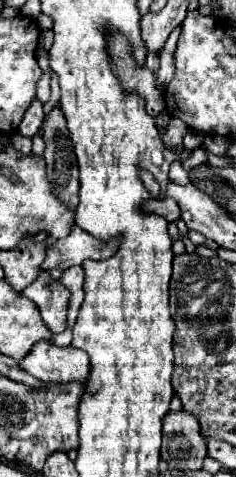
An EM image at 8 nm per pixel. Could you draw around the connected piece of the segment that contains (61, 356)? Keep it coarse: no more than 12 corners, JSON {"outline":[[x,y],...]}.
{"outline":[[36,342],[20,366],[46,384],[86,382],[78,348]]}

